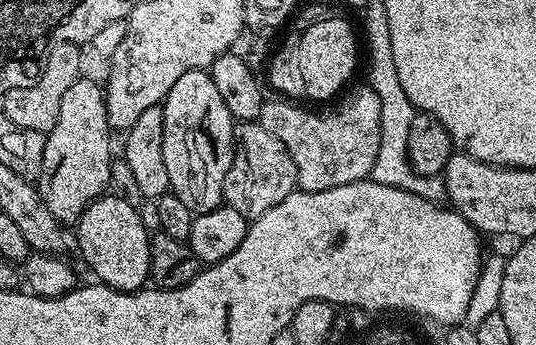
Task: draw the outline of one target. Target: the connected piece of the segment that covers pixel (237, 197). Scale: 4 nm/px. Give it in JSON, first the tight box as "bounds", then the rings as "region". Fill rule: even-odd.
{"bounds":[223,122,297,222],"region":[[[239,122],[235,125],[235,153],[229,166],[229,174],[225,174],[223,187],[223,204],[237,210],[248,222],[261,218],[273,206],[285,202],[291,192],[297,188],[297,166],[293,166],[293,158],[289,158],[289,150],[269,130],[265,130],[258,122]]]}

